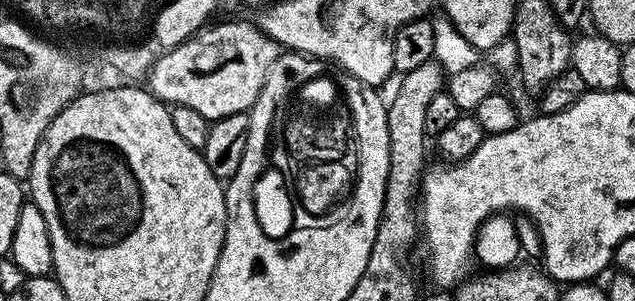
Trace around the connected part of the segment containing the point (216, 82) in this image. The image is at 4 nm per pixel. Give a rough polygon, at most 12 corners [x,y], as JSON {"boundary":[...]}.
{"boundary":[[204,26],[146,77],[209,122],[248,112],[282,53],[263,28]]}

